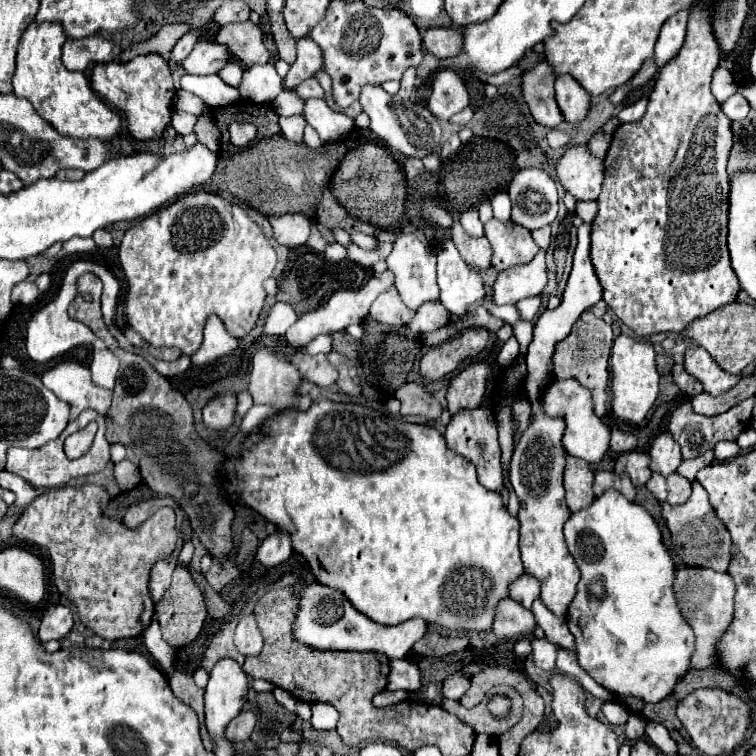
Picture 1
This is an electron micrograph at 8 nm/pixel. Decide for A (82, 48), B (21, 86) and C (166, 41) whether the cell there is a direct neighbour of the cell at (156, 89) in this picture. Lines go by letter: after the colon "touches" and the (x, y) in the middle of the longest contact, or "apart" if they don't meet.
A: touches (106, 60)
B: touches (97, 92)
C: touches (143, 54)

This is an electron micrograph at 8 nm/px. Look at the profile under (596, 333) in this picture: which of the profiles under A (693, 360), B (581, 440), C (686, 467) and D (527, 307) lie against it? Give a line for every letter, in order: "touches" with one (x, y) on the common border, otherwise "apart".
A: apart
B: touches (587, 389)
C: apart
D: apart

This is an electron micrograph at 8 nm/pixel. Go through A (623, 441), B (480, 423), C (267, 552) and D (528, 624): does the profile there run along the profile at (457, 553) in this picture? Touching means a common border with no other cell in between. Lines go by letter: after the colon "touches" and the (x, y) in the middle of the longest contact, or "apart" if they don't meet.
A: apart
B: touches (471, 463)
C: touches (290, 534)
D: touches (495, 611)

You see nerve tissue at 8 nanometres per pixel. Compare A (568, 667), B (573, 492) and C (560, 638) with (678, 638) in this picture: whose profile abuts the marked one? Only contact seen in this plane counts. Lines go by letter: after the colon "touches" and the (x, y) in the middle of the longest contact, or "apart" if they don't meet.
A: touches (591, 675)
B: touches (583, 507)
C: touches (572, 634)

